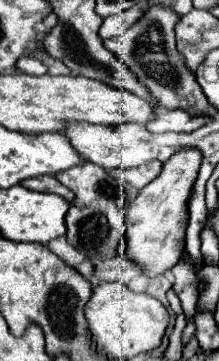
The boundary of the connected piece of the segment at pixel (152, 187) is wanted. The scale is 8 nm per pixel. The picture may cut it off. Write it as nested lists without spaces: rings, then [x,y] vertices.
[[[196,148],[178,150],[162,168],[160,176],[152,184],[144,186],[138,198],[126,212],[126,254],[140,264],[146,276],[164,274],[170,270],[184,252],[186,228],[188,228],[188,198],[192,184],[196,182],[198,168],[202,164],[202,152]]]

